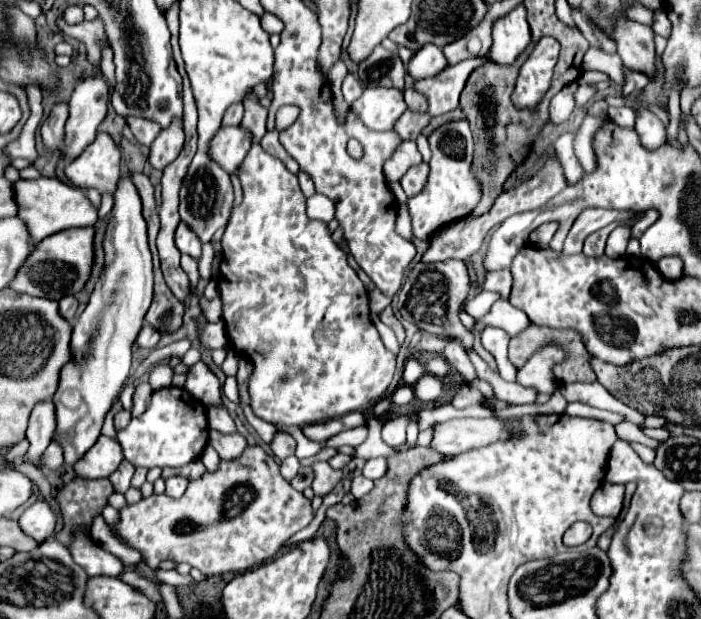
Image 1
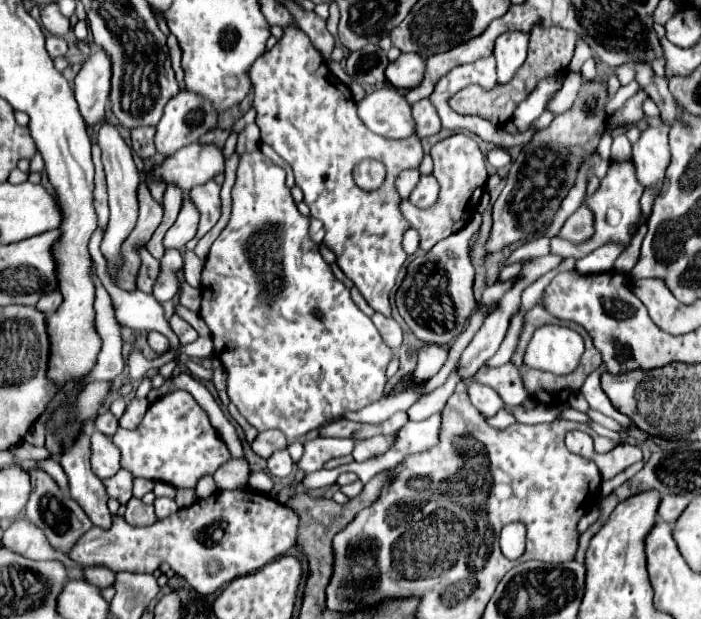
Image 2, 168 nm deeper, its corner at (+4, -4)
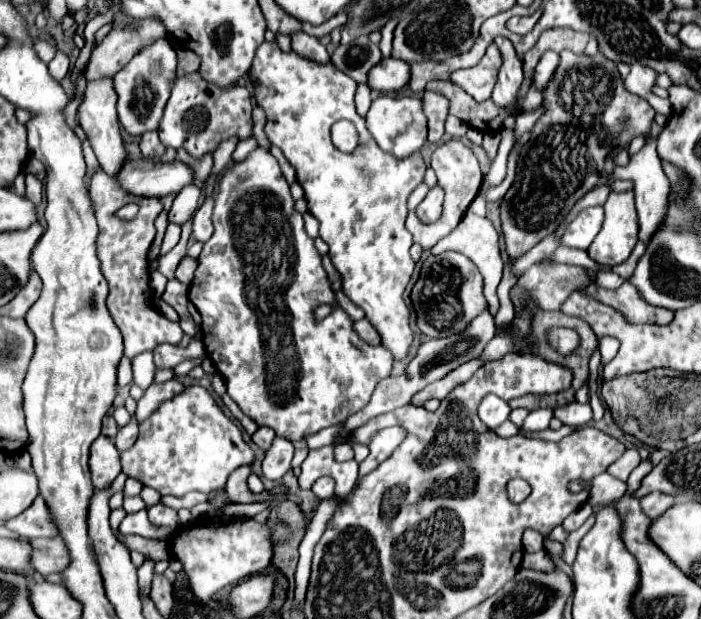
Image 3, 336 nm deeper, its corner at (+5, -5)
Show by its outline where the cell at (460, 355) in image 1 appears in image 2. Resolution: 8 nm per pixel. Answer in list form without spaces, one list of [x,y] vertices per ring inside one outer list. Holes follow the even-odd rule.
[[[468,381],[468,395],[470,395],[472,405],[484,417],[492,417],[492,415],[496,415],[504,407],[504,401],[500,399],[500,395],[494,389],[490,389],[486,385],[480,385],[480,383]]]

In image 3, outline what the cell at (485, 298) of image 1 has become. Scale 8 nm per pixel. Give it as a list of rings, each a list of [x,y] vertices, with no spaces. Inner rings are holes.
[[[585,208],[581,210],[573,222],[567,224],[565,234],[561,236],[561,244],[569,248],[581,248],[587,250],[595,236],[599,234],[603,224],[603,208]]]

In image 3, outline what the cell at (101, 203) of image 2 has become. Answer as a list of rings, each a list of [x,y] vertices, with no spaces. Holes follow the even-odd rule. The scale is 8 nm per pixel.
[[[97,166],[89,194],[95,202],[95,216],[99,222],[99,236],[97,236],[97,258],[101,262],[101,272],[109,284],[109,296],[107,296],[107,308],[115,322],[115,326],[121,330],[123,344],[125,344],[125,356],[135,358],[137,354],[145,350],[153,350],[157,344],[169,342],[179,344],[183,330],[179,324],[169,322],[163,318],[157,310],[151,308],[151,286],[149,286],[149,270],[147,270],[147,250],[155,238],[155,218],[163,210],[163,204],[159,198],[145,198],[125,192],[119,182],[103,172],[101,166]],[[135,202],[139,206],[139,216],[133,222],[123,222],[115,216],[115,210],[121,206]]]

